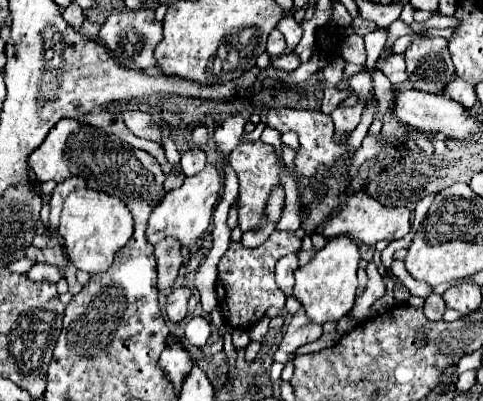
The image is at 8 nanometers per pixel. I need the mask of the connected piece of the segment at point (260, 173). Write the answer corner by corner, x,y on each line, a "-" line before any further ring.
241,141
229,155
229,163
239,179
239,225
243,231
255,229
261,225
263,219
263,209
267,203
267,197
271,189
279,183
277,171
281,161
277,159
275,151
271,145
263,141

